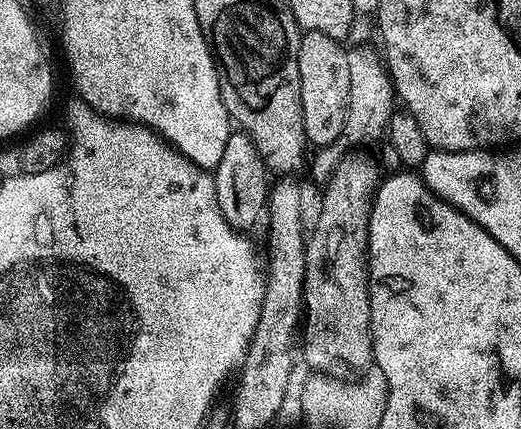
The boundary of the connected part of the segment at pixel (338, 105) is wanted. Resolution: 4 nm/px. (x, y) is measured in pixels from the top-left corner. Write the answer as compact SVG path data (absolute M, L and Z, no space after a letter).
M303 31L299 37L297 49L297 69L301 73L301 109L303 110L303 128L307 142L312 148L328 147L337 137L343 135L345 117L349 105L349 61L347 51L340 40L325 37L325 33Z

